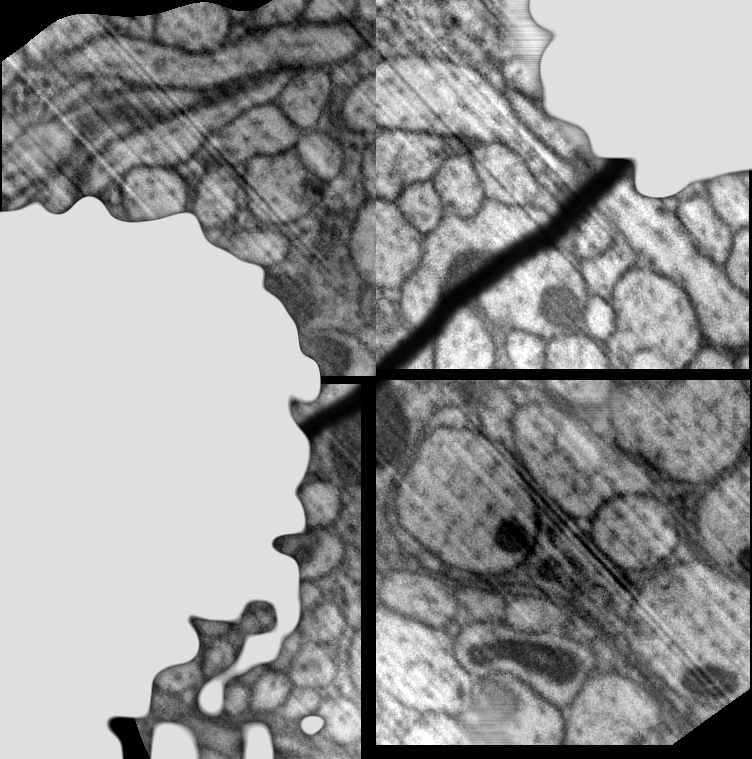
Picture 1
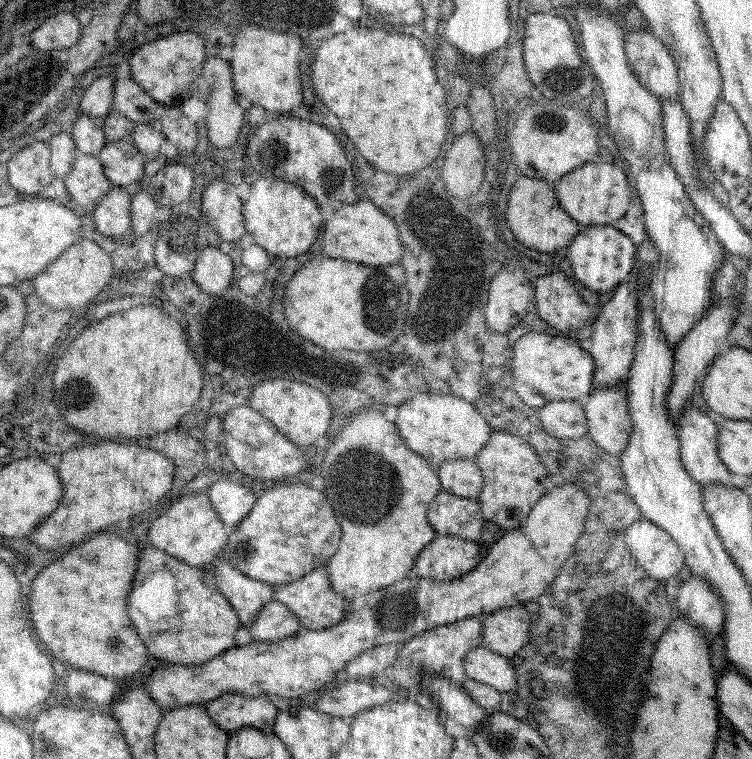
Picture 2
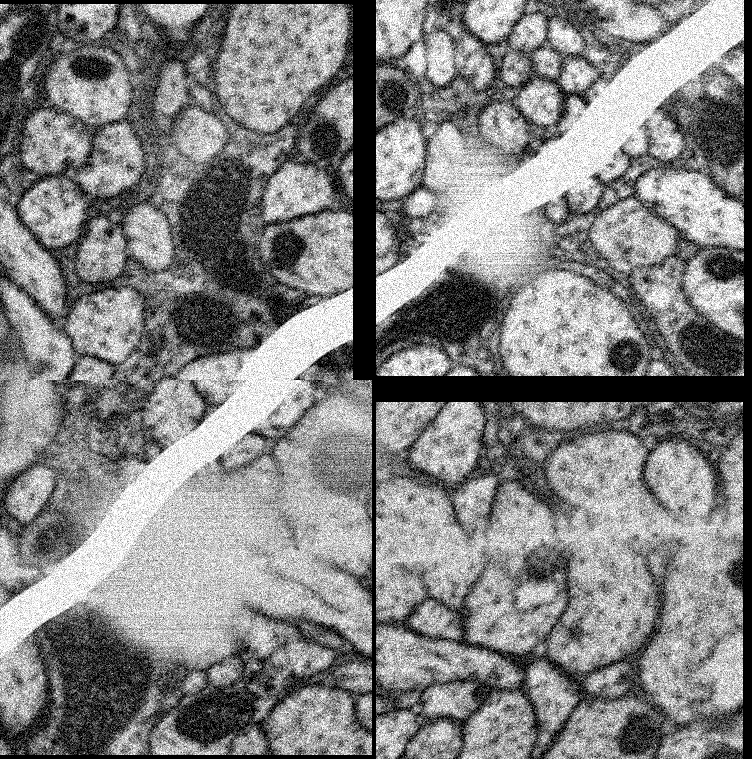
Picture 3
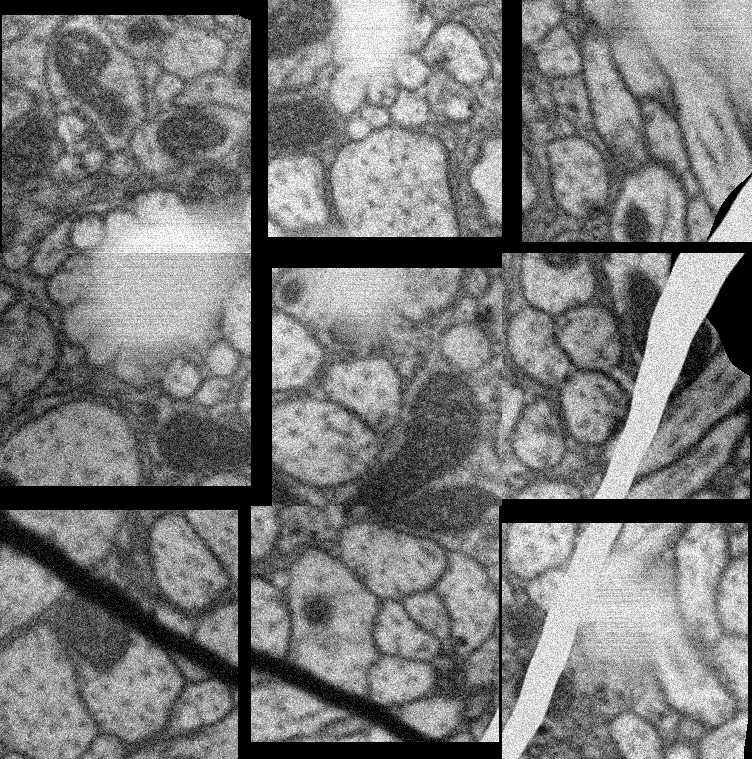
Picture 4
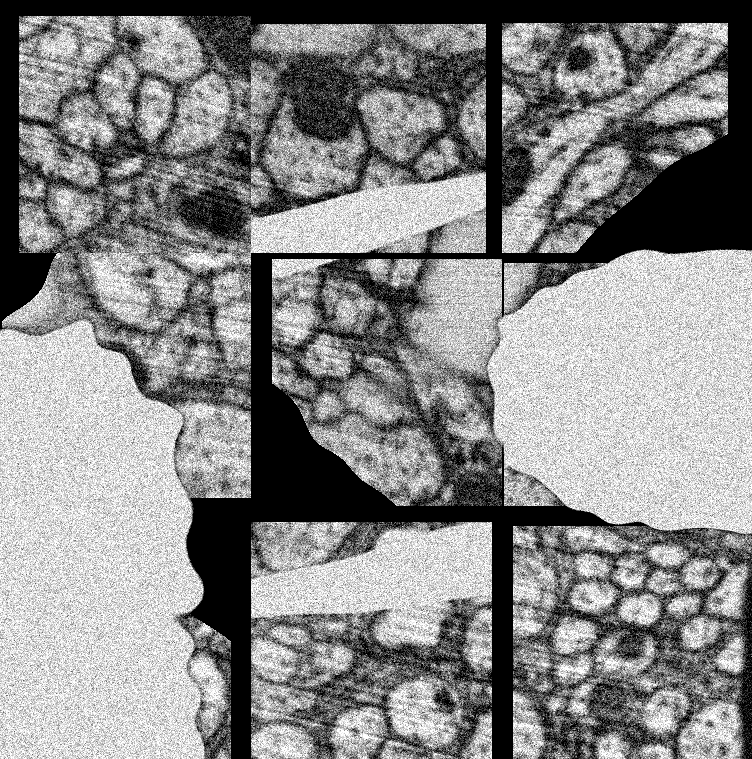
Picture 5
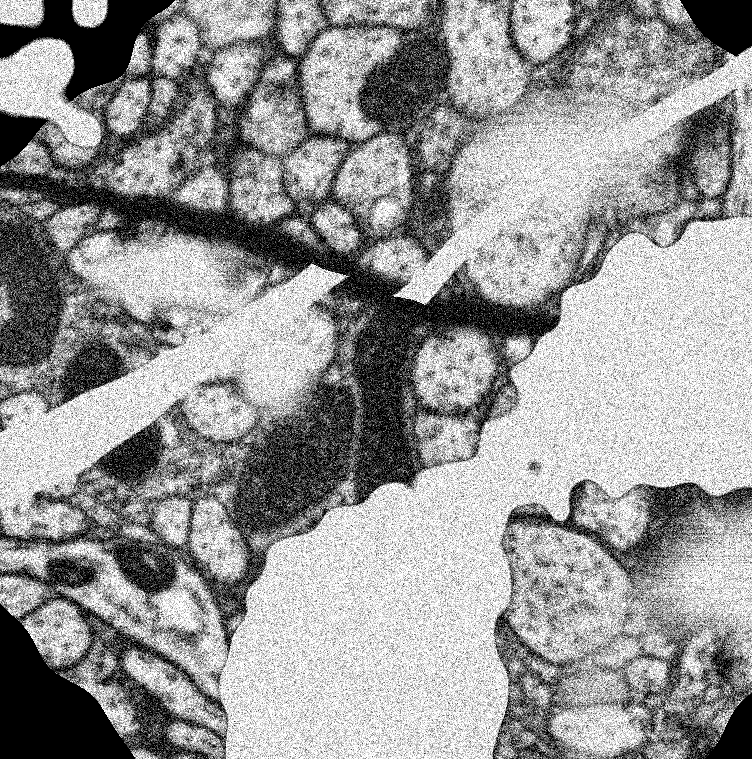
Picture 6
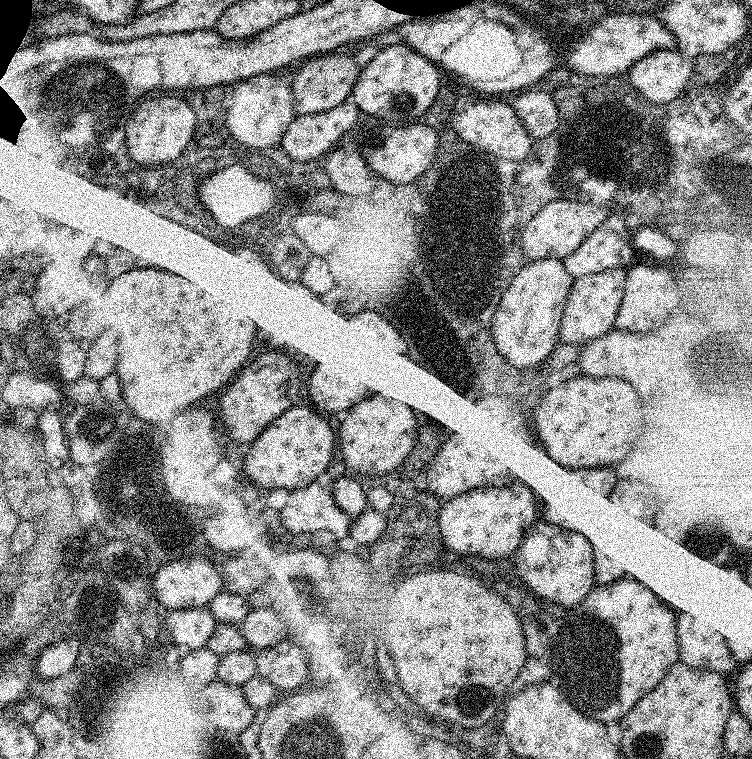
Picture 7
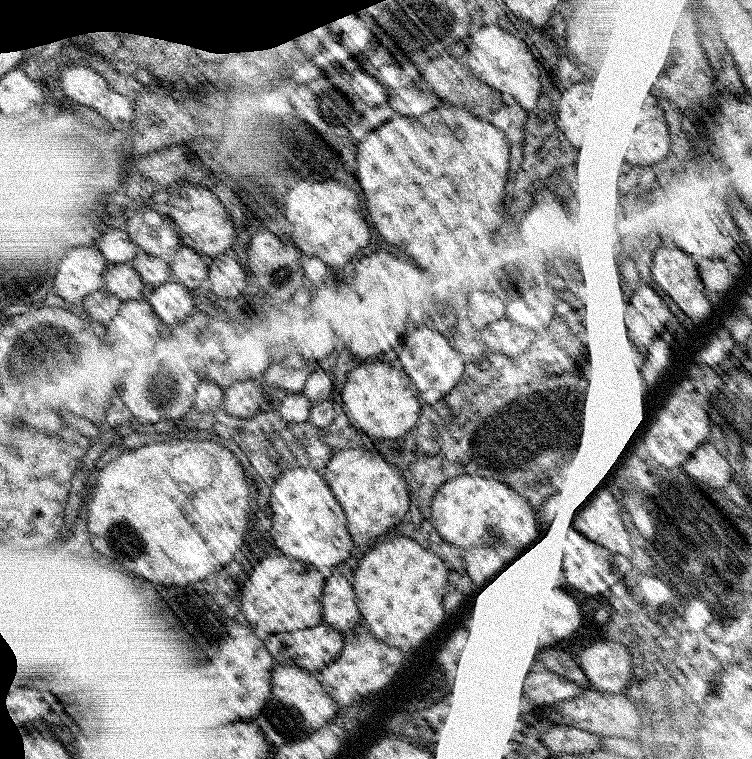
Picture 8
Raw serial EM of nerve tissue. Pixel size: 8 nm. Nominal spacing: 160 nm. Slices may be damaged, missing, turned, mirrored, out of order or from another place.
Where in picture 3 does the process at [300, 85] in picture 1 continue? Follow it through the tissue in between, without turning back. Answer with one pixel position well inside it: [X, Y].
[47, 351]

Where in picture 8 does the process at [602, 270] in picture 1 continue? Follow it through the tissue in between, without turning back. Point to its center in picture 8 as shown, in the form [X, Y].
[314, 649]

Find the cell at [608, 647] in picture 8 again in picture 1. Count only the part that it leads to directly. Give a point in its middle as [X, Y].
[533, 77]

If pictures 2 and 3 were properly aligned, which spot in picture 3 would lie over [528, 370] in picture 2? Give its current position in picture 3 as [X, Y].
[130, 325]

